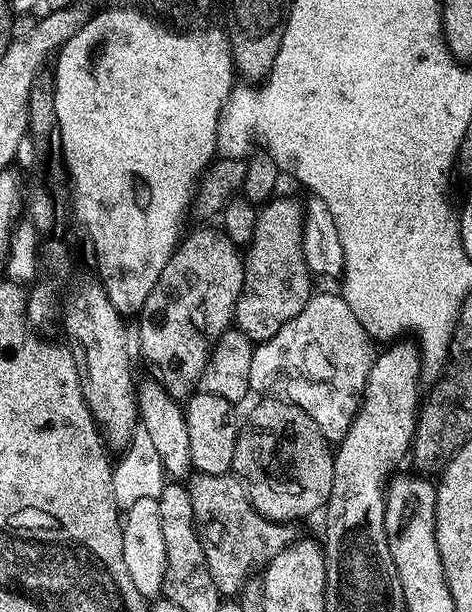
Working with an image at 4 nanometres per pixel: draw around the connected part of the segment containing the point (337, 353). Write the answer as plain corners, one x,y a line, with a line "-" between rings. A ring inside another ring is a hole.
309,296
270,339
251,350
250,379
253,390
296,405
315,417
333,442
339,443
346,437
346,421
354,408
350,391
356,389
360,398
366,394
366,375
376,356
367,331
343,299

